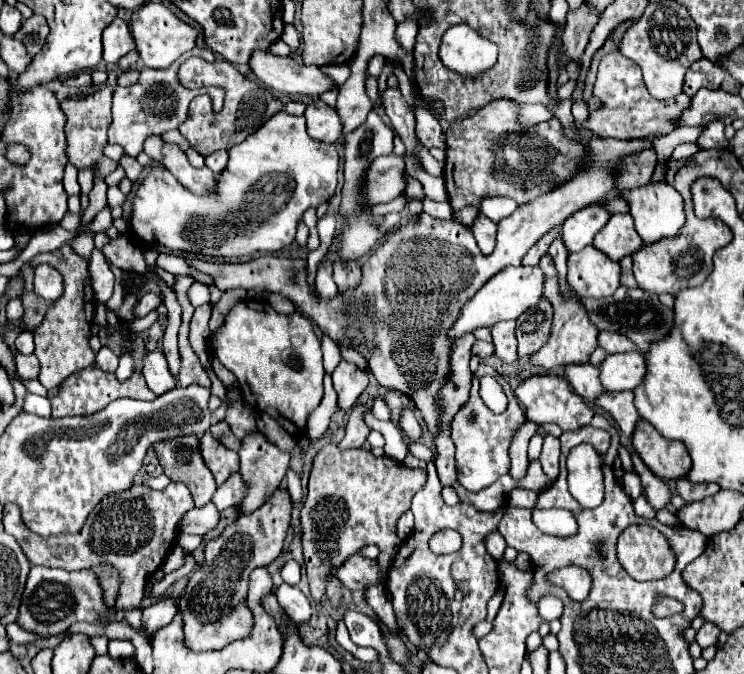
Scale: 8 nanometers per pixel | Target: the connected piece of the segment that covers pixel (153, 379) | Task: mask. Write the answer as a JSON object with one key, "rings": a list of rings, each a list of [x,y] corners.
{"rings":[[[159,350],[147,352],[143,356],[143,376],[155,396],[177,386],[177,380],[171,376],[171,372],[167,368],[167,360],[165,360],[163,352],[159,352]]]}

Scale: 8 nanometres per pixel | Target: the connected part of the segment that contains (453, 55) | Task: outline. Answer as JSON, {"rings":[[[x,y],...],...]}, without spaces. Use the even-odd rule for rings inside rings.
{"rings":[[[457,24],[445,32],[439,56],[457,74],[479,78],[497,62],[497,46],[481,38],[471,26]]]}

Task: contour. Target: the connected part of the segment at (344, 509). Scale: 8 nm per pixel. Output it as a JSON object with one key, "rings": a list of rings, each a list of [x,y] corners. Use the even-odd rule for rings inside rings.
{"rings":[[[329,444],[325,446],[313,460],[311,468],[311,478],[309,478],[309,492],[305,506],[301,510],[301,522],[303,522],[303,554],[305,554],[305,566],[307,566],[307,580],[309,580],[309,590],[315,602],[321,602],[323,598],[323,584],[325,576],[329,572],[335,572],[345,558],[351,554],[359,552],[367,544],[379,546],[379,566],[383,572],[389,570],[401,540],[395,534],[395,524],[403,512],[409,510],[411,498],[415,492],[423,488],[423,482],[427,482],[427,472],[419,468],[407,468],[401,462],[389,458],[389,456],[379,456],[375,458],[371,450],[357,448],[357,450],[339,450],[337,446]],[[381,524],[393,524],[393,530],[385,530]]]}

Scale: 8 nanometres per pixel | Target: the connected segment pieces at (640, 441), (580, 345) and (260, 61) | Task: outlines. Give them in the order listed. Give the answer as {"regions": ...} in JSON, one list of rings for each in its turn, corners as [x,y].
{"regions":[[[[639,420],[631,436],[635,452],[649,466],[653,474],[663,480],[677,480],[687,476],[691,456],[681,442],[667,440],[647,420]]],[[[545,254],[539,262],[539,268],[545,274],[545,296],[551,300],[553,310],[555,310],[555,320],[553,320],[553,332],[549,336],[549,342],[535,354],[531,354],[529,364],[531,366],[539,366],[545,370],[557,368],[557,366],[565,366],[565,364],[581,364],[581,362],[589,362],[589,356],[593,354],[593,350],[597,348],[597,336],[599,330],[595,328],[595,324],[589,322],[587,316],[587,308],[583,308],[583,302],[579,298],[579,294],[569,288],[569,294],[563,296],[559,292],[559,280],[557,280],[557,272],[555,272],[555,262],[549,254]]],[[[257,50],[251,56],[253,74],[267,84],[269,88],[283,94],[301,94],[301,96],[321,96],[323,92],[335,90],[337,86],[325,72],[315,66],[299,66],[293,58],[273,56],[269,50]]]]}

